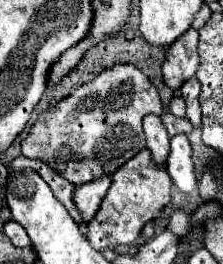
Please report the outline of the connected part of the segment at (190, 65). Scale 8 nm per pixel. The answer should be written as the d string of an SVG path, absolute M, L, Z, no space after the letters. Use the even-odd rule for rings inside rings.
M187 29L187 33L183 33L175 45L169 45L167 57L163 61L163 81L169 89L179 89L187 79L195 75L199 65L197 41L199 33L195 29Z

